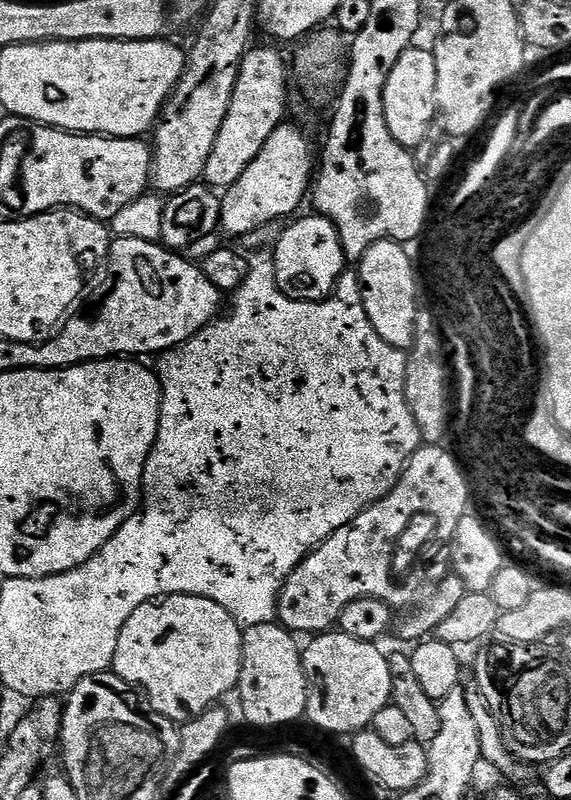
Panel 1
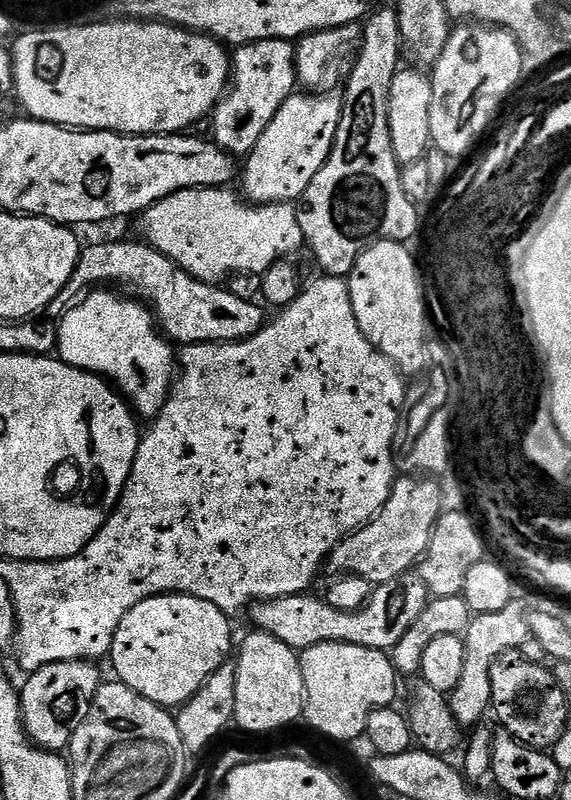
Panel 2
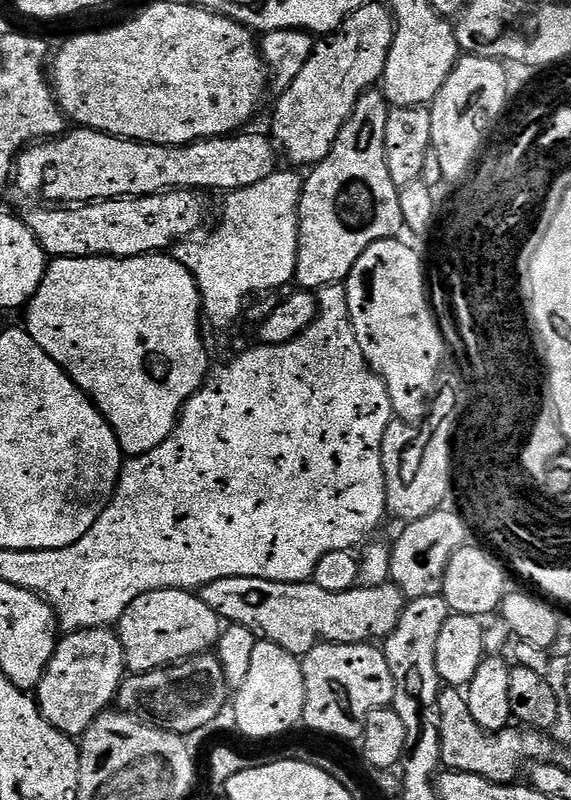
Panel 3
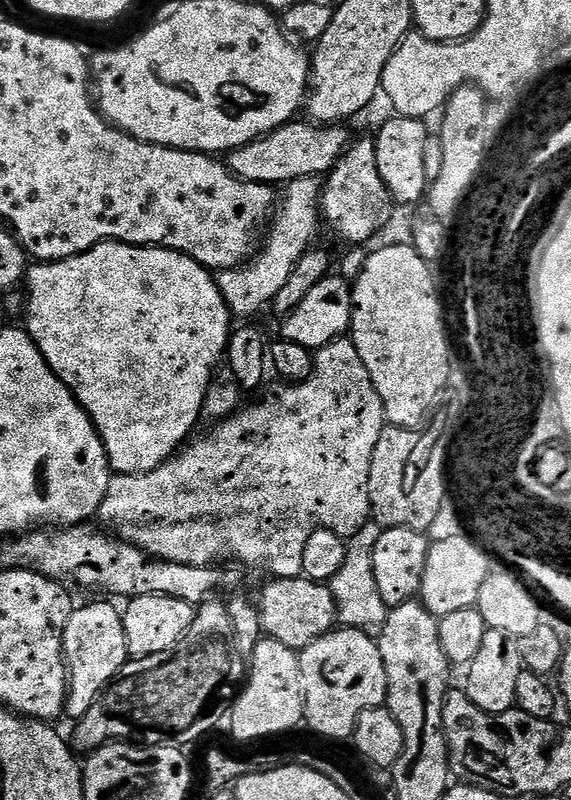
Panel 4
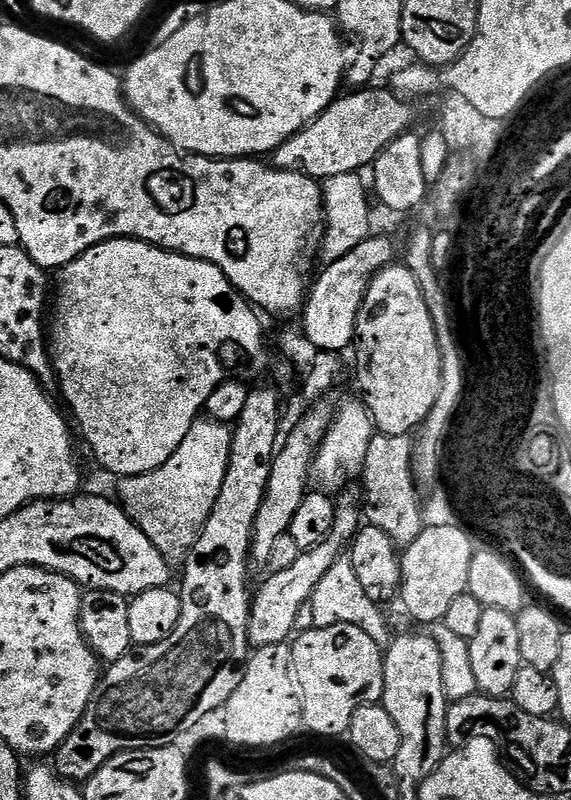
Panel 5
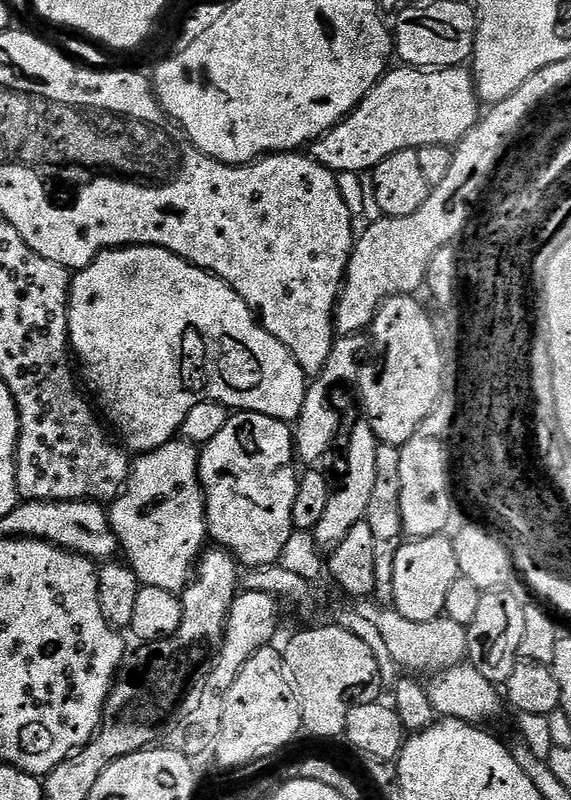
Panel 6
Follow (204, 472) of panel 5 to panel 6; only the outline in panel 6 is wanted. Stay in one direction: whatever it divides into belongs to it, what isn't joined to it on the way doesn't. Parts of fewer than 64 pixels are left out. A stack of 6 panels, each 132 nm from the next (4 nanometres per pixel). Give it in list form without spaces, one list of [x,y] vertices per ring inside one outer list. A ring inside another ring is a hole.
[[[177,438],[168,440],[152,452],[137,455],[131,461],[124,491],[111,501],[108,520],[112,523],[123,555],[128,555],[128,567],[134,570],[134,574],[138,574],[143,587],[183,593],[205,551],[208,536],[208,520],[204,517],[204,491],[200,488],[200,448],[189,440]]]

